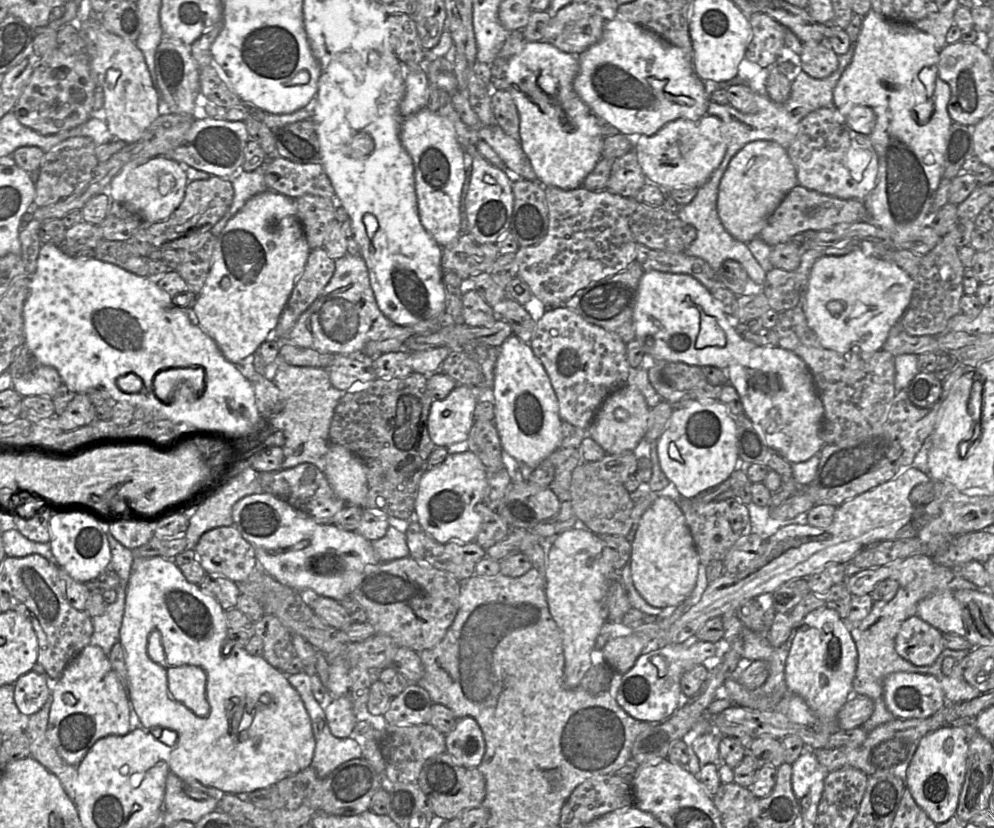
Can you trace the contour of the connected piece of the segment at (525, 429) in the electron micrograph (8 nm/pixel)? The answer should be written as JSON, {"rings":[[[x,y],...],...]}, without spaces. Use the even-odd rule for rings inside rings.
{"rings":[[[511,335],[498,348],[494,370],[494,424],[501,446],[520,465],[532,470],[561,444],[562,419],[550,378],[529,343]]]}

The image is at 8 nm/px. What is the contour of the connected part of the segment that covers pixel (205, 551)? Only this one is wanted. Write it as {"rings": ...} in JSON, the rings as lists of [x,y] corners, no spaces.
{"rings":[[[234,526],[205,532],[194,551],[207,574],[217,574],[240,583],[257,568],[253,545]]]}

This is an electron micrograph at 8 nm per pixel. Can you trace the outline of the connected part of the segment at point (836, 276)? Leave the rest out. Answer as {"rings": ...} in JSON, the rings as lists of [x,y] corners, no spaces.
{"rings":[[[860,247],[843,256],[823,255],[812,266],[801,307],[823,347],[840,354],[882,350],[891,328],[908,308],[914,280],[894,263],[865,255]]]}

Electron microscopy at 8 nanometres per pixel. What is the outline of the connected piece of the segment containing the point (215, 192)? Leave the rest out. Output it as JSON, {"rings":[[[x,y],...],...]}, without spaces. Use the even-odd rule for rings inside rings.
{"rings":[[[211,176],[206,180],[188,182],[184,198],[177,209],[164,221],[146,224],[148,241],[159,249],[179,250],[188,248],[200,240],[200,236],[226,214],[233,201],[231,179]]]}

